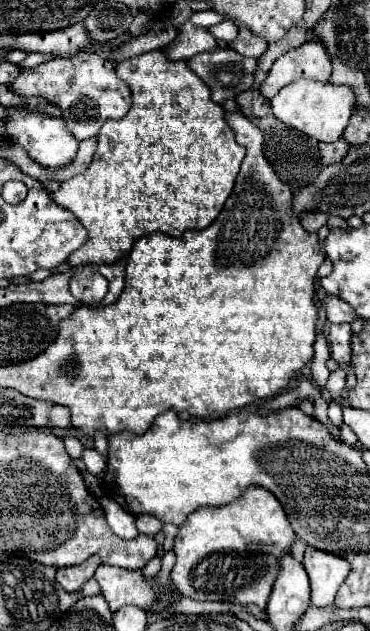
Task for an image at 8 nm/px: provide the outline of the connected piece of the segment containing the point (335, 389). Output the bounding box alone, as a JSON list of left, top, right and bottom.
[325,364,353,400]

